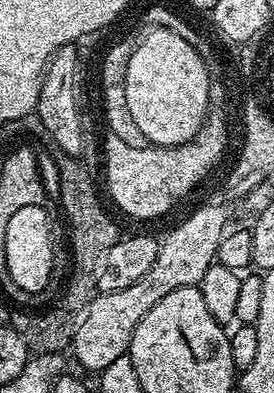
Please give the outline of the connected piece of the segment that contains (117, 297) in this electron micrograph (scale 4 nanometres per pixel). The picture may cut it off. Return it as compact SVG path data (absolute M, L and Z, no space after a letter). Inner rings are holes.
M201 207L191 212L166 239L160 240L161 248L155 257L155 265L151 265L135 285L127 285L127 289L115 293L102 291L94 295L73 329L71 352L78 361L100 373L111 365L111 361L119 361L119 357L128 355L135 325L139 325L139 321L143 321L143 317L147 317L147 313L151 313L167 293L200 284L207 269L215 263L221 239L227 233L225 222L228 219L228 213L221 207Z

